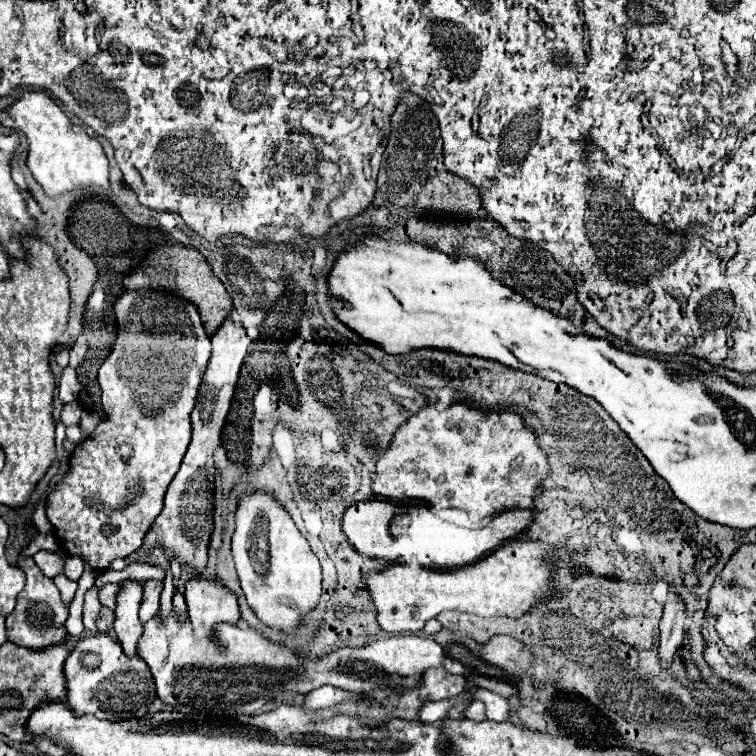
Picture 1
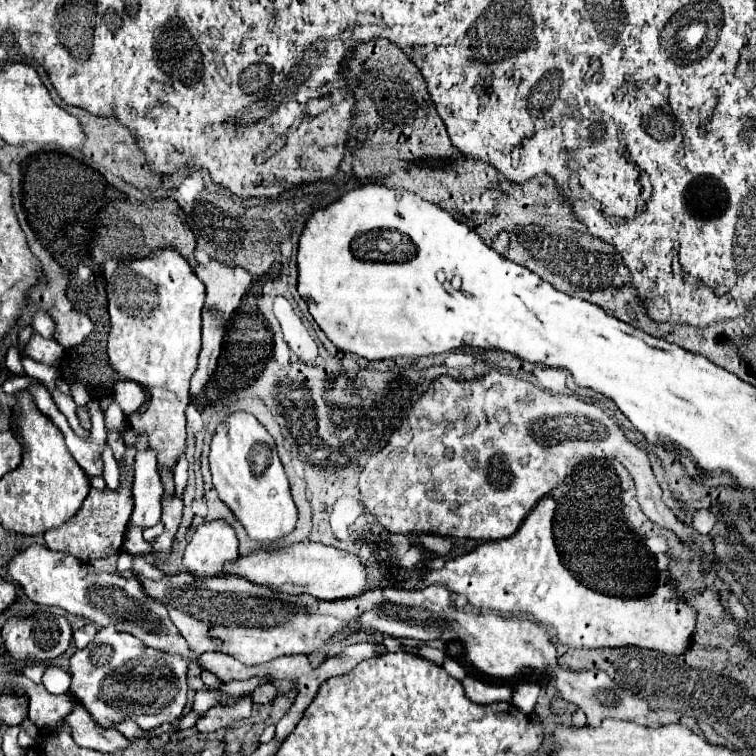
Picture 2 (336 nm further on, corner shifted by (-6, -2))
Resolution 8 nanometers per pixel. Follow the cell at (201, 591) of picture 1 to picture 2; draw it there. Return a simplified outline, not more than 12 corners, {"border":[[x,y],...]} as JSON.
{"border":[[205,521],[191,535],[183,565],[215,577],[237,559],[227,521]]}

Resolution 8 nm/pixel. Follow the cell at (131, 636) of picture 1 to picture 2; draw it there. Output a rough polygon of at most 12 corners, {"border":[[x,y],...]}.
{"border":[[119,429],[135,447],[131,523],[153,527],[161,519],[163,483],[145,433]]}

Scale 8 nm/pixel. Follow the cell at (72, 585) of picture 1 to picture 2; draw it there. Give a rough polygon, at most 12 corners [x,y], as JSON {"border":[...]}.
{"border":[[77,699],[69,725],[77,745],[117,753],[129,745],[119,731],[101,729]]}

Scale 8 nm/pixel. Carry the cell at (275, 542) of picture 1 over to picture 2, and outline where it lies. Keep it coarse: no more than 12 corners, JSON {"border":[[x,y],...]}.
{"border":[[251,413],[211,439],[221,501],[249,537],[295,529],[275,441]]}

